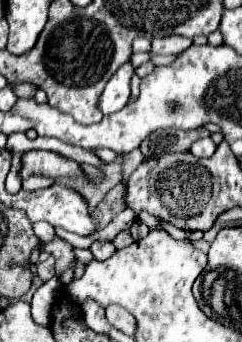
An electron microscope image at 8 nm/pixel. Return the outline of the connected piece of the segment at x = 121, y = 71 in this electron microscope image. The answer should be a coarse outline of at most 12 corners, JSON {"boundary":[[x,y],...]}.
{"boundary":[[125,63],[109,79],[97,107],[103,115],[129,101],[133,65]]}

